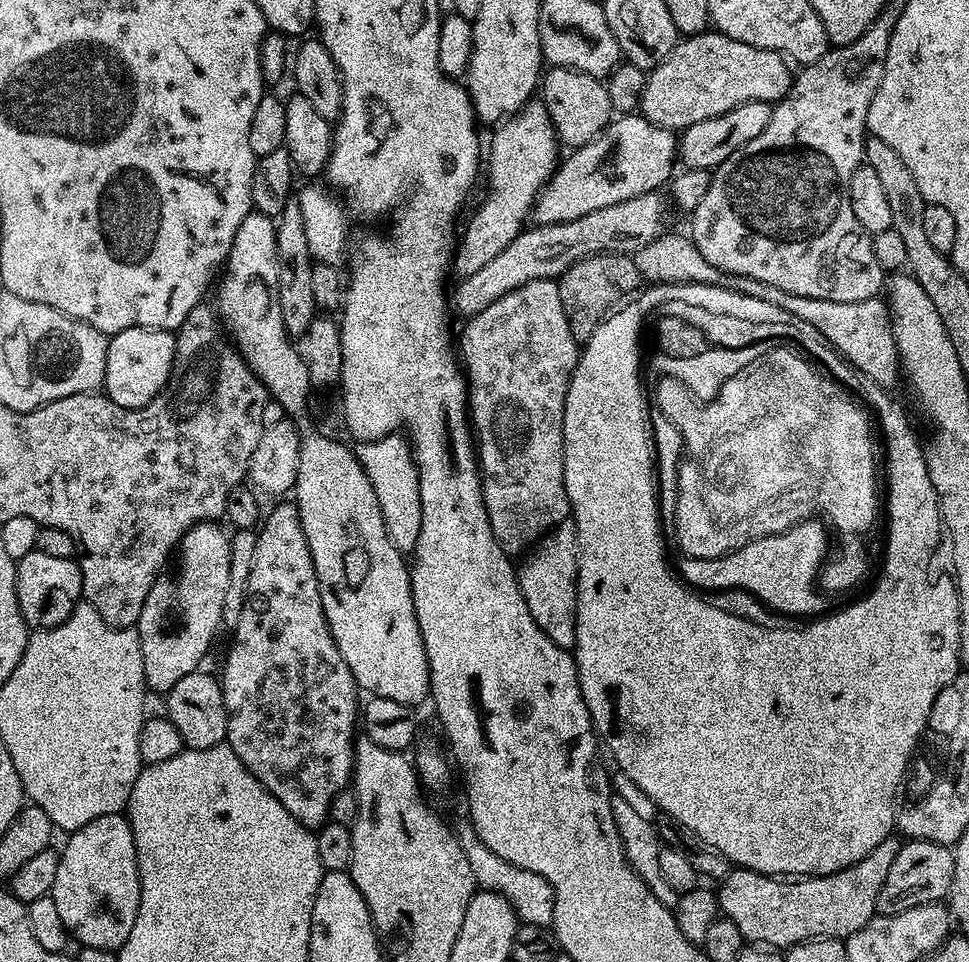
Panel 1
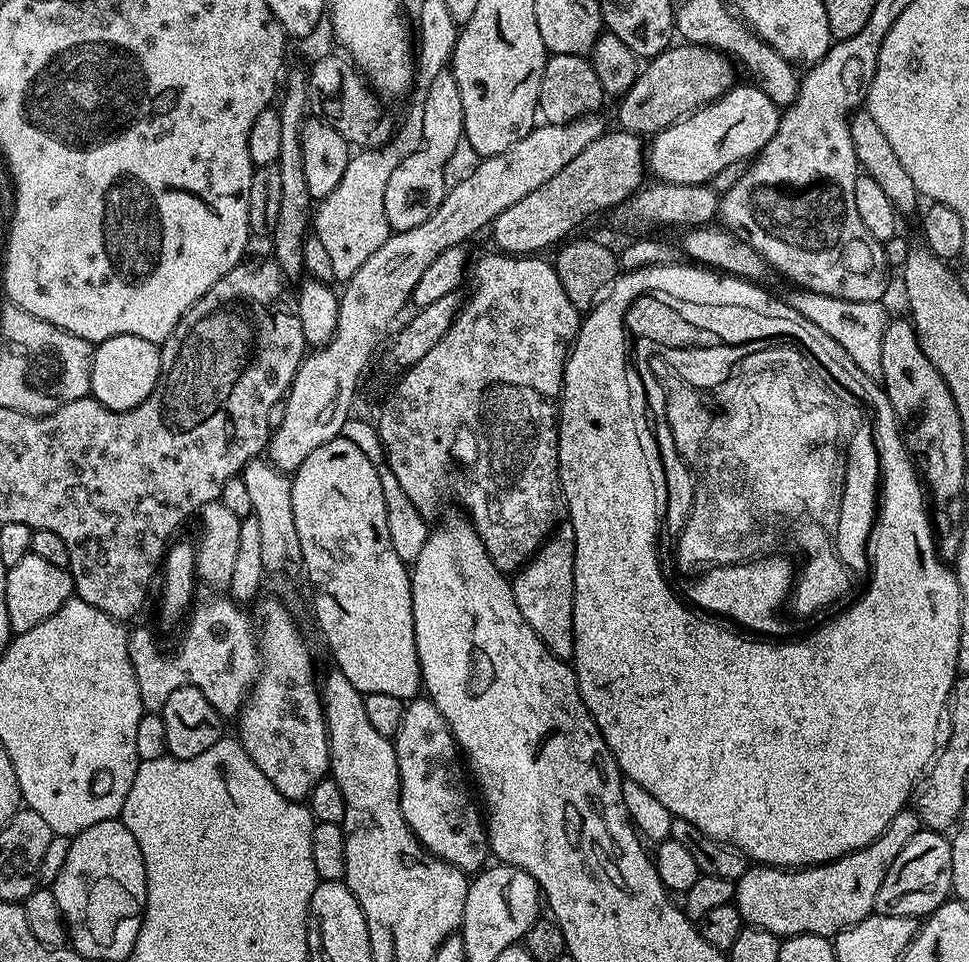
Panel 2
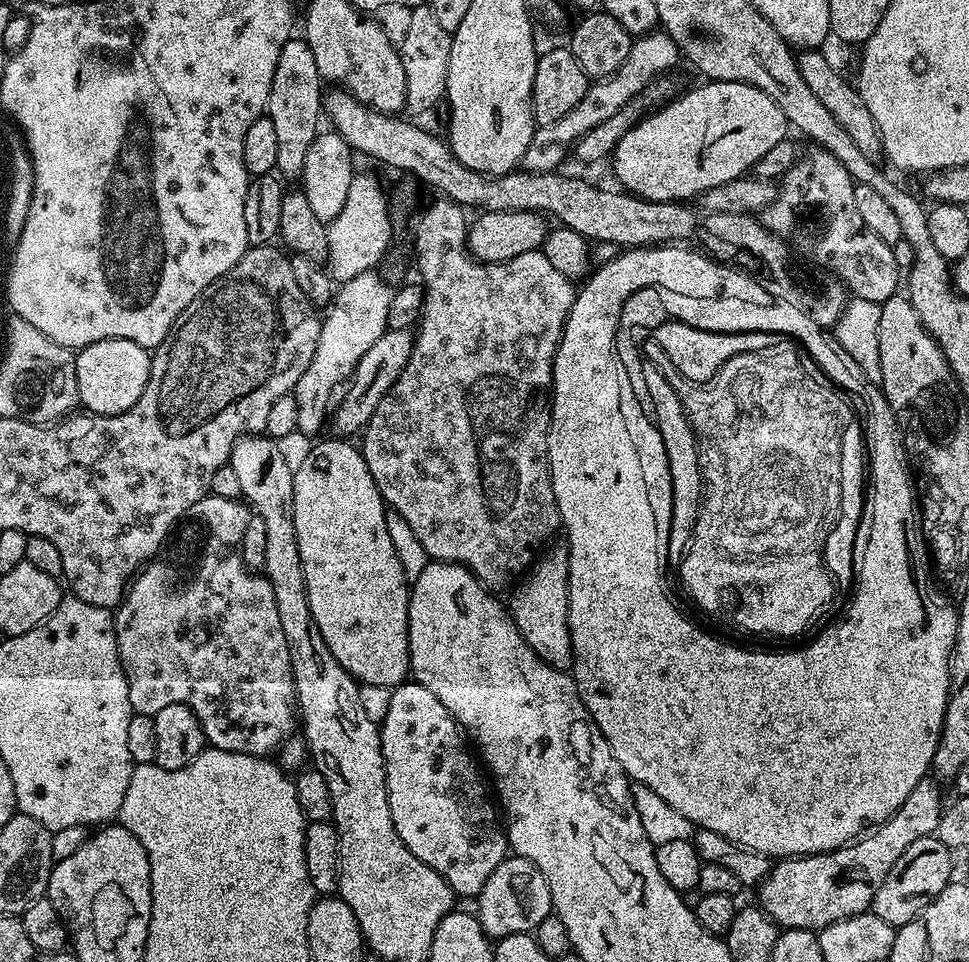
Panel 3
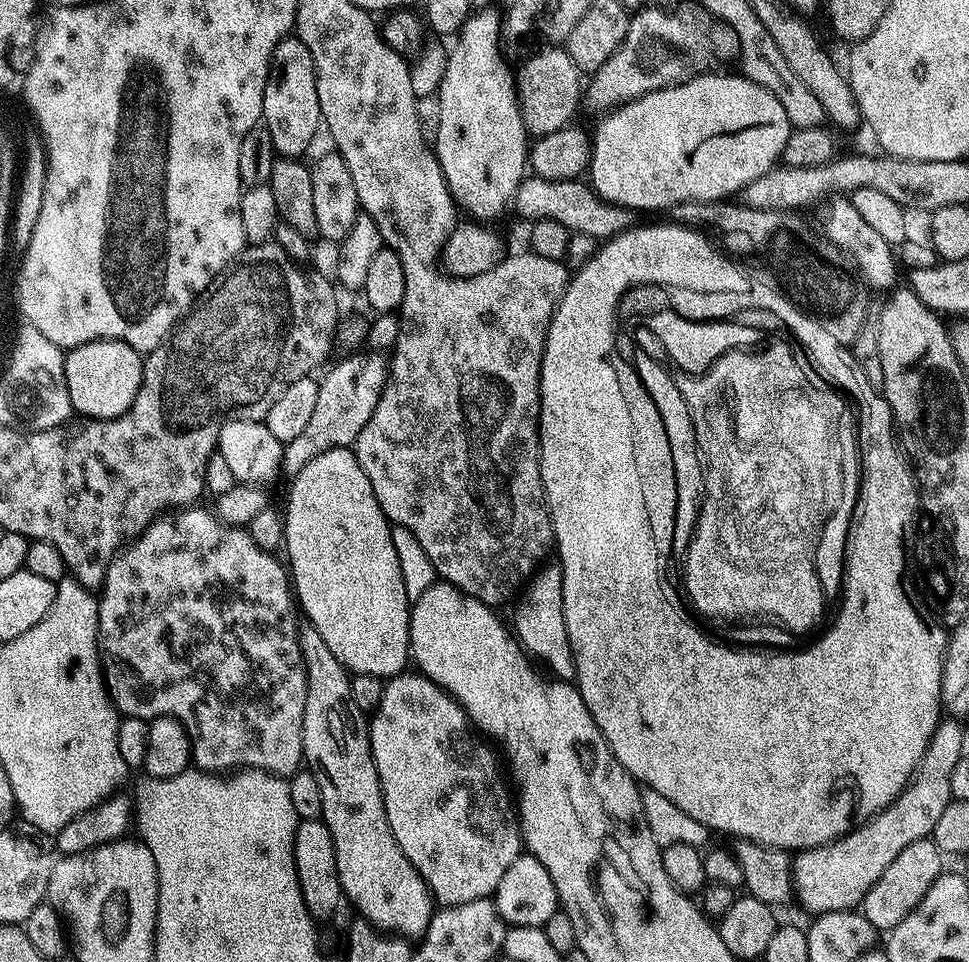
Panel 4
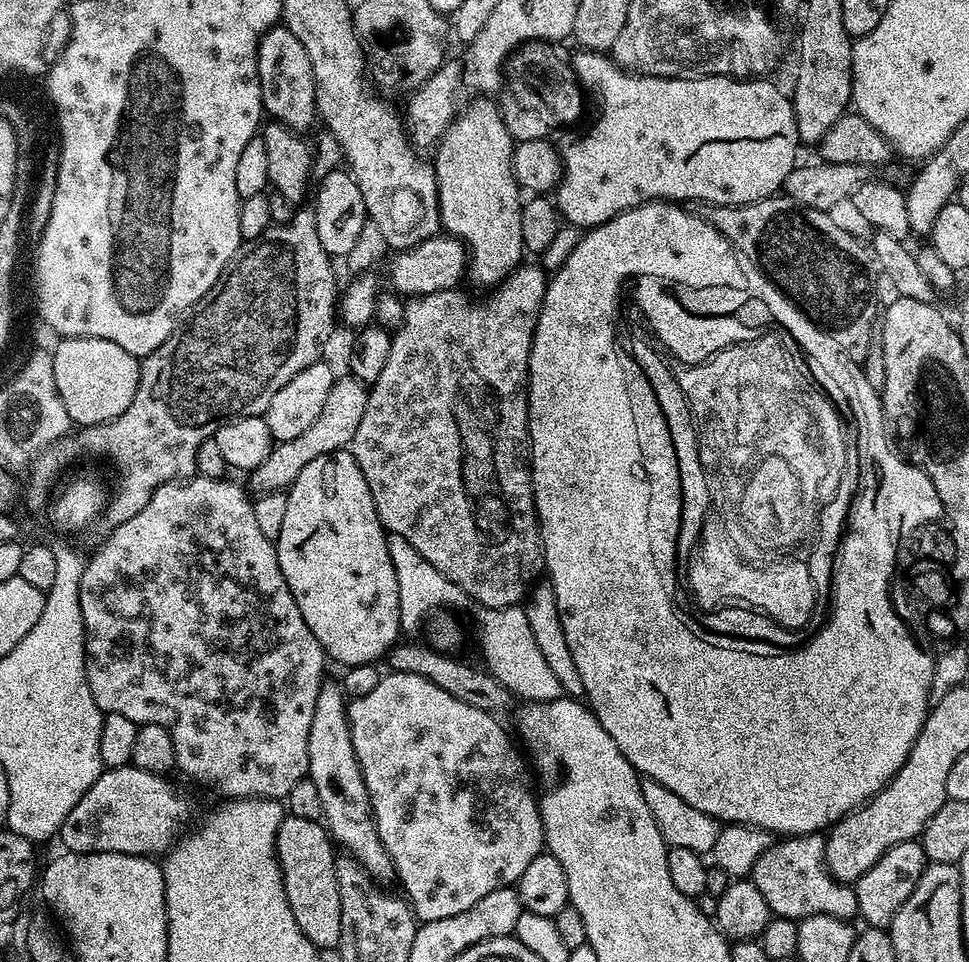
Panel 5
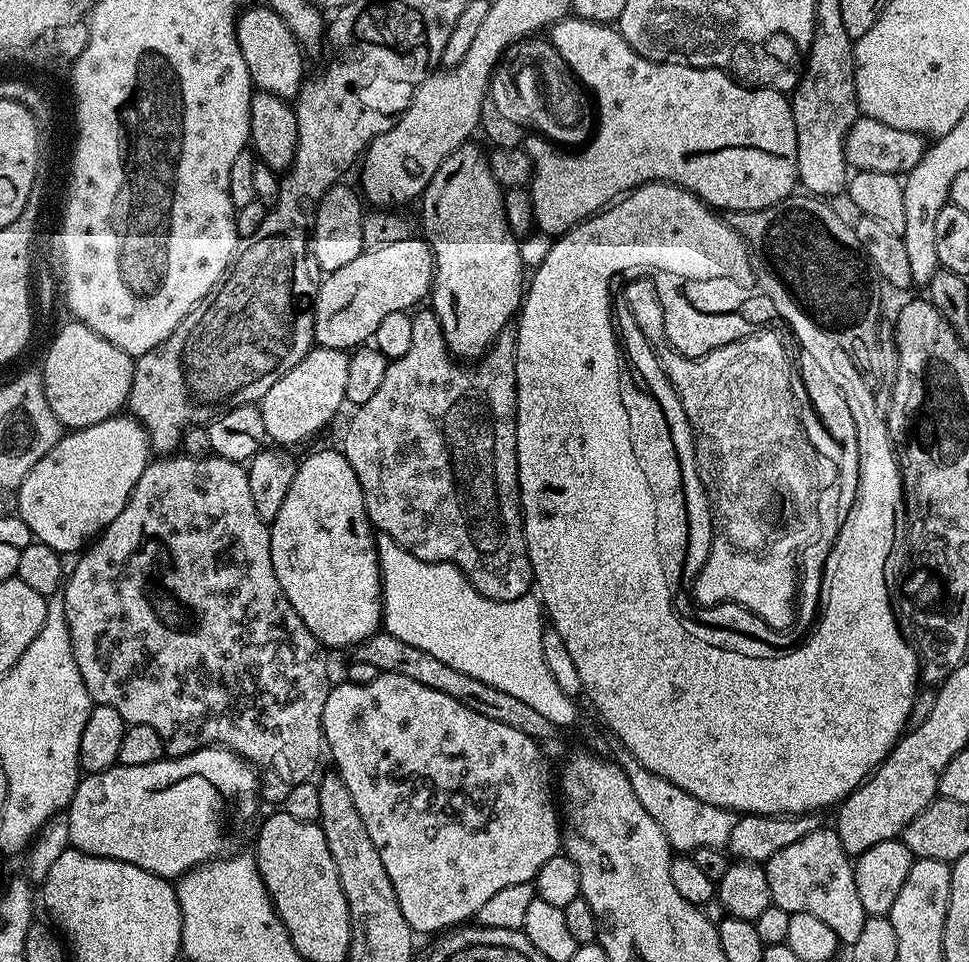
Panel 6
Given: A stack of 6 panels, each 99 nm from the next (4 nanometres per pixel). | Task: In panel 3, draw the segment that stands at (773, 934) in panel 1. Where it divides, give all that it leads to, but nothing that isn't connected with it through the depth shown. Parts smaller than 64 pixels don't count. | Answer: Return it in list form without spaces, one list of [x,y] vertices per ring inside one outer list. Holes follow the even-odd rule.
[[[932,778],[918,782],[918,786],[910,790],[910,798],[898,806],[889,820],[883,820],[844,848],[813,856],[777,859],[768,873],[768,879],[759,885],[759,907],[781,929],[801,928],[811,932],[842,918],[869,911],[874,894],[878,894],[878,886],[886,882],[890,866],[902,858],[906,846],[910,846],[910,842],[918,842],[918,838],[935,833],[942,811],[940,792],[935,783],[937,781]]]

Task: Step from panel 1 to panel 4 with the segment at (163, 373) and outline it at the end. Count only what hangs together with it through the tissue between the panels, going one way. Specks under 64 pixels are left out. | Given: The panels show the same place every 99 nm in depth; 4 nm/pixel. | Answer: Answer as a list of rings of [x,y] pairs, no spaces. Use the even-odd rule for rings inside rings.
[[[91,340],[71,349],[64,357],[66,390],[70,394],[73,413],[93,420],[112,420],[122,415],[134,402],[144,380],[144,360],[141,353],[134,351],[124,340]]]

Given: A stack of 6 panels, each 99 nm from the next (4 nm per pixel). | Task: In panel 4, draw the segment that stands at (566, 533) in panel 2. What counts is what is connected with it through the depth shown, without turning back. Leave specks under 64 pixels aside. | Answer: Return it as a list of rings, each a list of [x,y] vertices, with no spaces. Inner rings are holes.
[[[559,563],[547,564],[532,573],[526,587],[519,593],[510,628],[520,648],[529,657],[537,656],[555,679],[572,682],[576,678],[576,667],[570,638],[566,634],[566,618],[562,614],[562,570]]]

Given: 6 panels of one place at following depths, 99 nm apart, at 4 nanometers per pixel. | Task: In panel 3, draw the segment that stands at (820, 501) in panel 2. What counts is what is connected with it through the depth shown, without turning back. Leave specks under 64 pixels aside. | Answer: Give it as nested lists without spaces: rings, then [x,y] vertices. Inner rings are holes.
[[[775,344],[773,348],[762,348],[759,352],[743,352],[734,358],[730,358],[710,379],[697,382],[687,380],[677,368],[669,367],[665,371],[664,377],[666,382],[670,382],[670,386],[674,386],[674,390],[678,394],[678,398],[682,402],[682,406],[688,415],[688,421],[692,427],[692,433],[696,435],[696,448],[700,451],[700,479],[702,481],[702,503],[700,513],[696,516],[694,526],[690,530],[690,535],[686,547],[683,549],[682,555],[678,560],[678,579],[682,585],[683,591],[686,593],[687,599],[697,604],[704,612],[725,612],[738,627],[744,632],[753,632],[756,636],[800,636],[812,624],[812,619],[827,606],[831,600],[834,600],[834,585],[832,575],[828,572],[828,567],[824,565],[824,543],[826,542],[826,534],[830,534],[830,530],[834,526],[834,522],[838,518],[838,510],[840,509],[840,499],[842,498],[842,436],[844,432],[849,431],[850,425],[853,423],[853,409],[839,396],[832,388],[826,386],[818,386],[818,382],[814,382],[814,378],[810,378],[810,374],[806,374],[806,370],[802,366],[802,362],[798,358],[796,349],[787,347],[783,344]]]

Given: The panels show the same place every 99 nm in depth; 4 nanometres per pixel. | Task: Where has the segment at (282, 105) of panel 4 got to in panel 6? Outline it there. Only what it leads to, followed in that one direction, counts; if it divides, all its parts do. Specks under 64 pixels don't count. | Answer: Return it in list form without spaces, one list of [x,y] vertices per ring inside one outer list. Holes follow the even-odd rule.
[[[249,6],[236,18],[236,37],[253,85],[259,91],[269,92],[289,102],[295,101],[306,79],[306,52],[286,21],[273,8]]]

